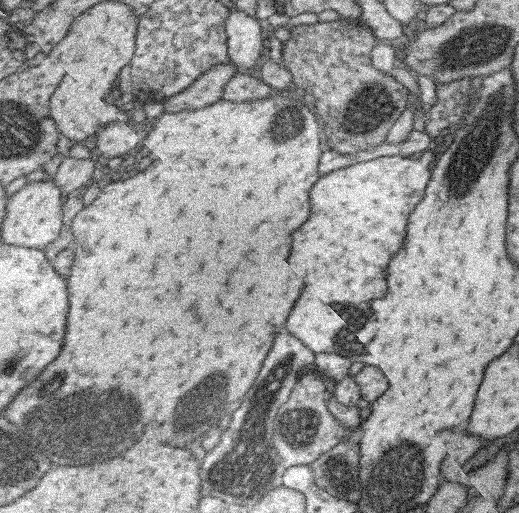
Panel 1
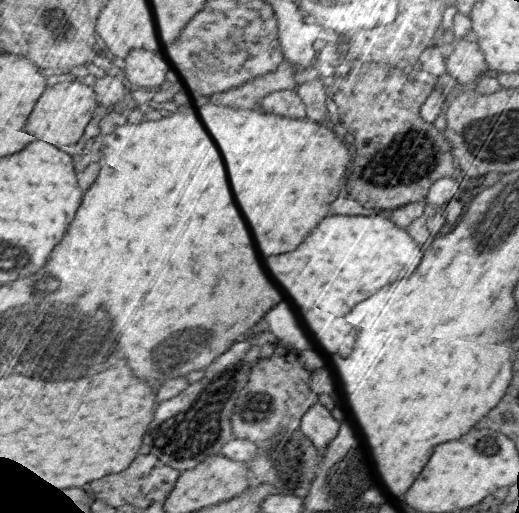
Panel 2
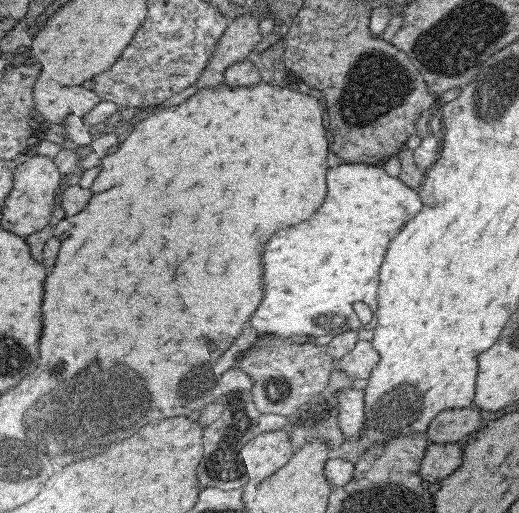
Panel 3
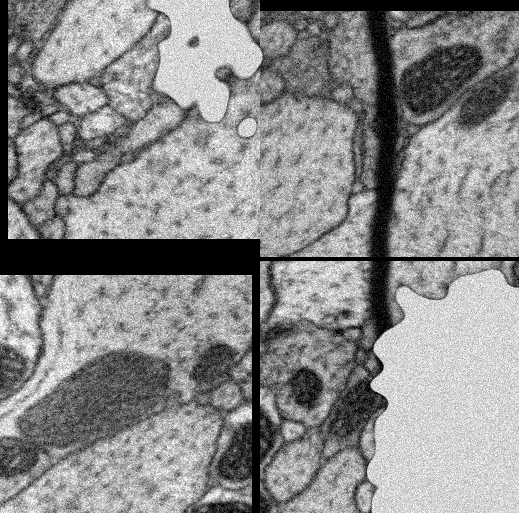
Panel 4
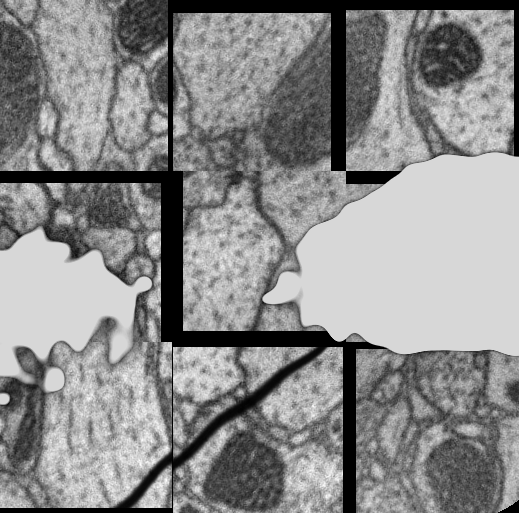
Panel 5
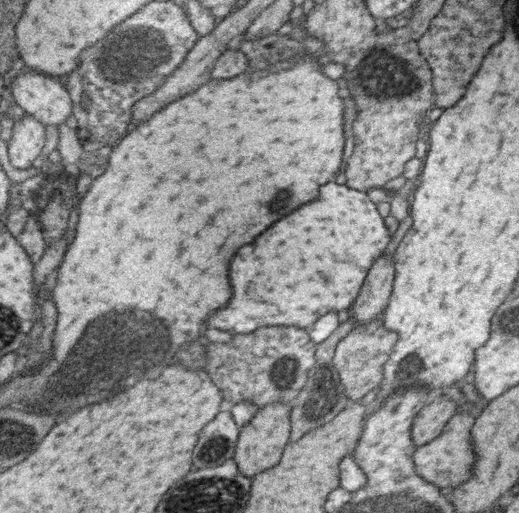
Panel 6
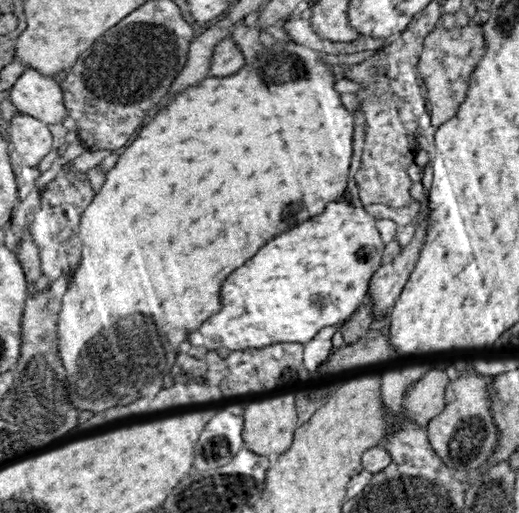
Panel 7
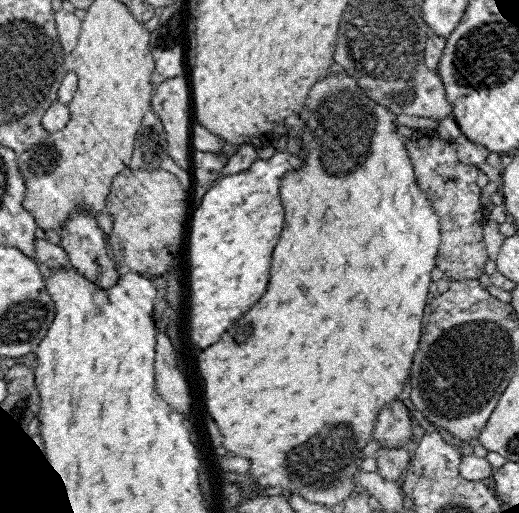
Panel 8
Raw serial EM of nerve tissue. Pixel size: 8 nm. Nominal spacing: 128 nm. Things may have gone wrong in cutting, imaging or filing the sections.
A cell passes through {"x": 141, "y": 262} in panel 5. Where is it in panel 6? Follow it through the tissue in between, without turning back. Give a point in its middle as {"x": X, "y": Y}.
{"x": 377, "y": 291}

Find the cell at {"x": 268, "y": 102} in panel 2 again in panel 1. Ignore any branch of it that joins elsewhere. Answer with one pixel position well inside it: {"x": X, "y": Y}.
{"x": 241, "y": 87}

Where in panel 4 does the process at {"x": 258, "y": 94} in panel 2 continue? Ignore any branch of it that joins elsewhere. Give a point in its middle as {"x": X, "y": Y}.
{"x": 272, "y": 39}

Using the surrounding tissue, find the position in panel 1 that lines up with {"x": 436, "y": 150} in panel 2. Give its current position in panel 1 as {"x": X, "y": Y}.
{"x": 400, "y": 82}

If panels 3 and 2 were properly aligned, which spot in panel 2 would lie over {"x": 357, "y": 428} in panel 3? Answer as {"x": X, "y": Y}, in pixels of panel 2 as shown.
{"x": 323, "y": 466}

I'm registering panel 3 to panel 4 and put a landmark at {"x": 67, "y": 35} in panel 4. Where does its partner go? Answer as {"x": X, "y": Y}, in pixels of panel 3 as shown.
{"x": 49, "y": 32}

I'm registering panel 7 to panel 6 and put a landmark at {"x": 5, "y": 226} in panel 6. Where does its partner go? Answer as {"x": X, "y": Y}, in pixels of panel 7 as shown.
{"x": 10, "y": 238}

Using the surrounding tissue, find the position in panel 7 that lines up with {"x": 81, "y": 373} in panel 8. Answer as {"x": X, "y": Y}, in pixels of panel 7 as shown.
{"x": 491, "y": 265}

